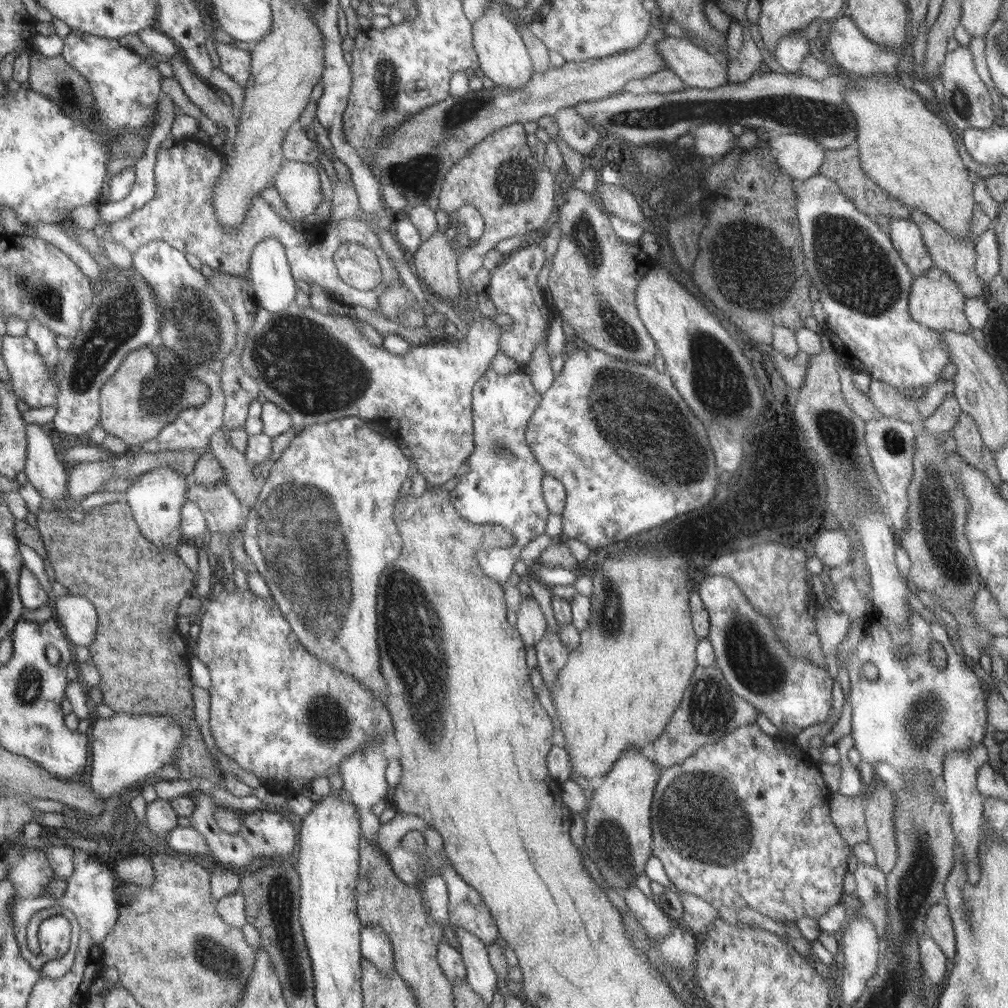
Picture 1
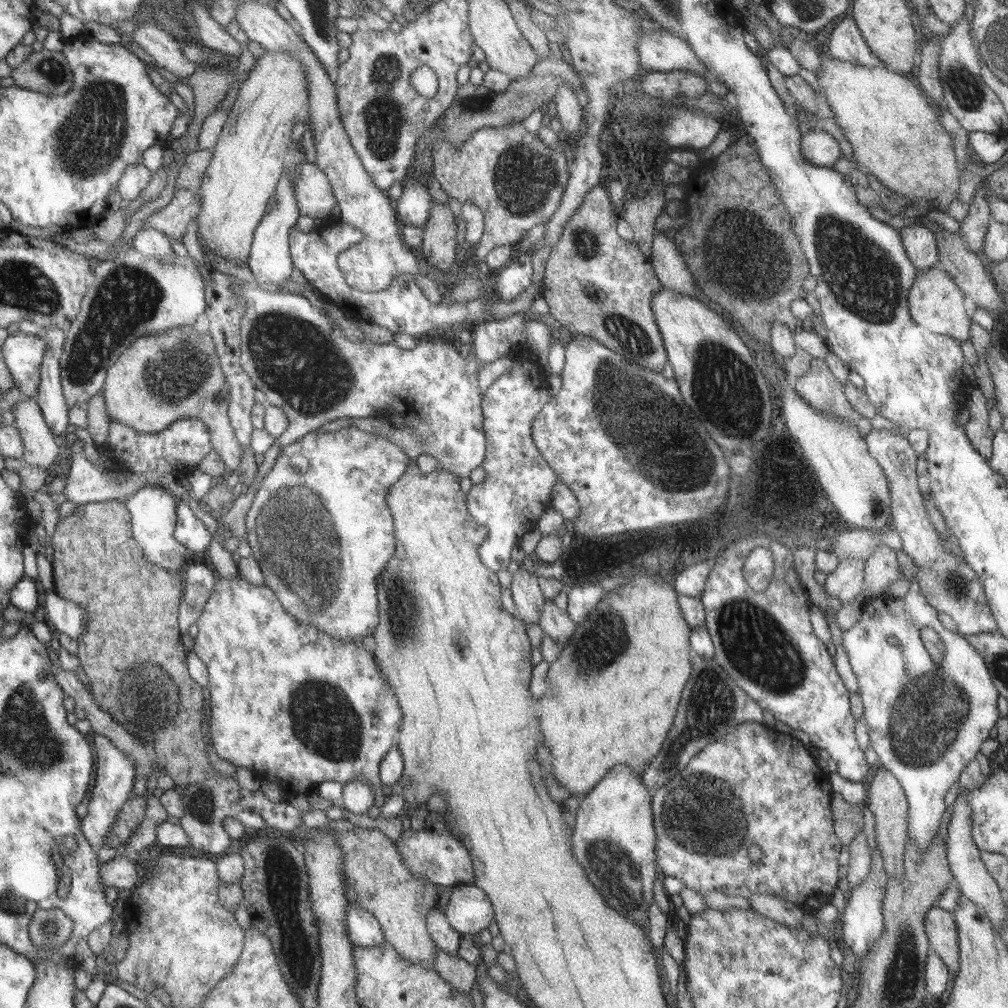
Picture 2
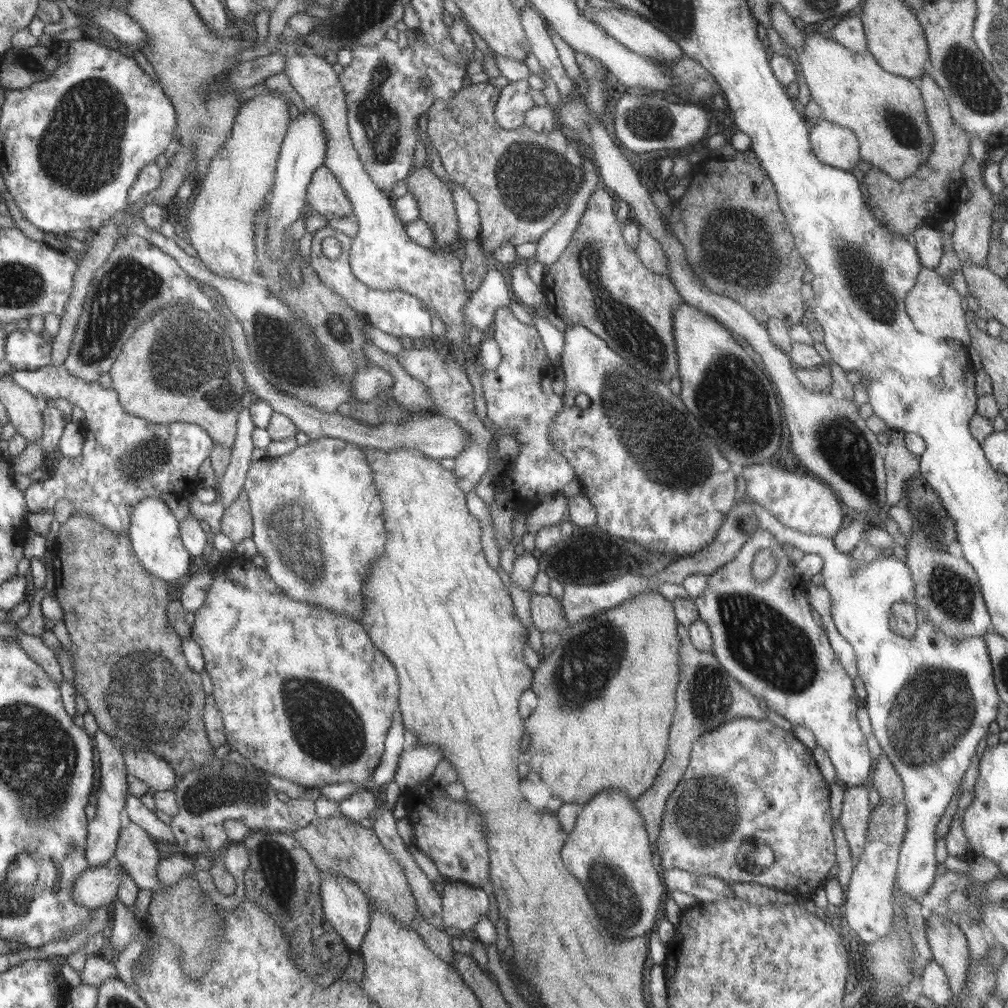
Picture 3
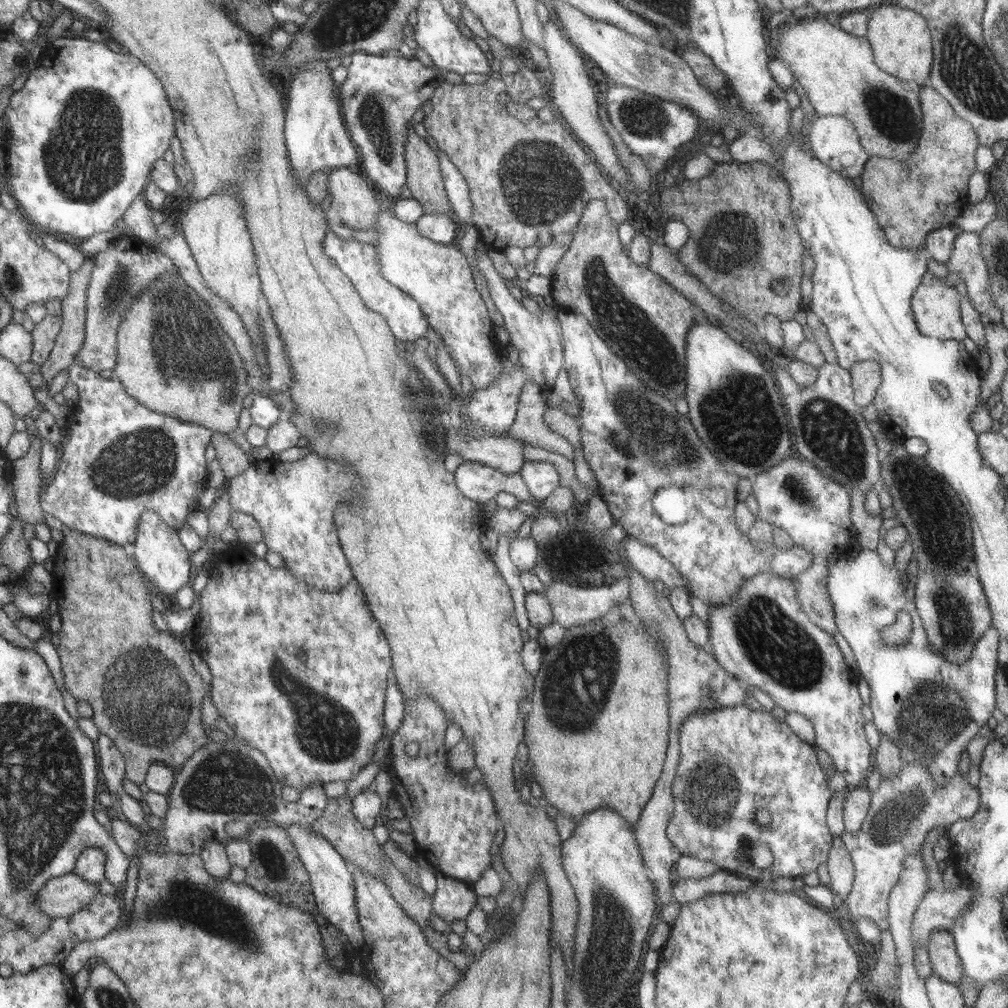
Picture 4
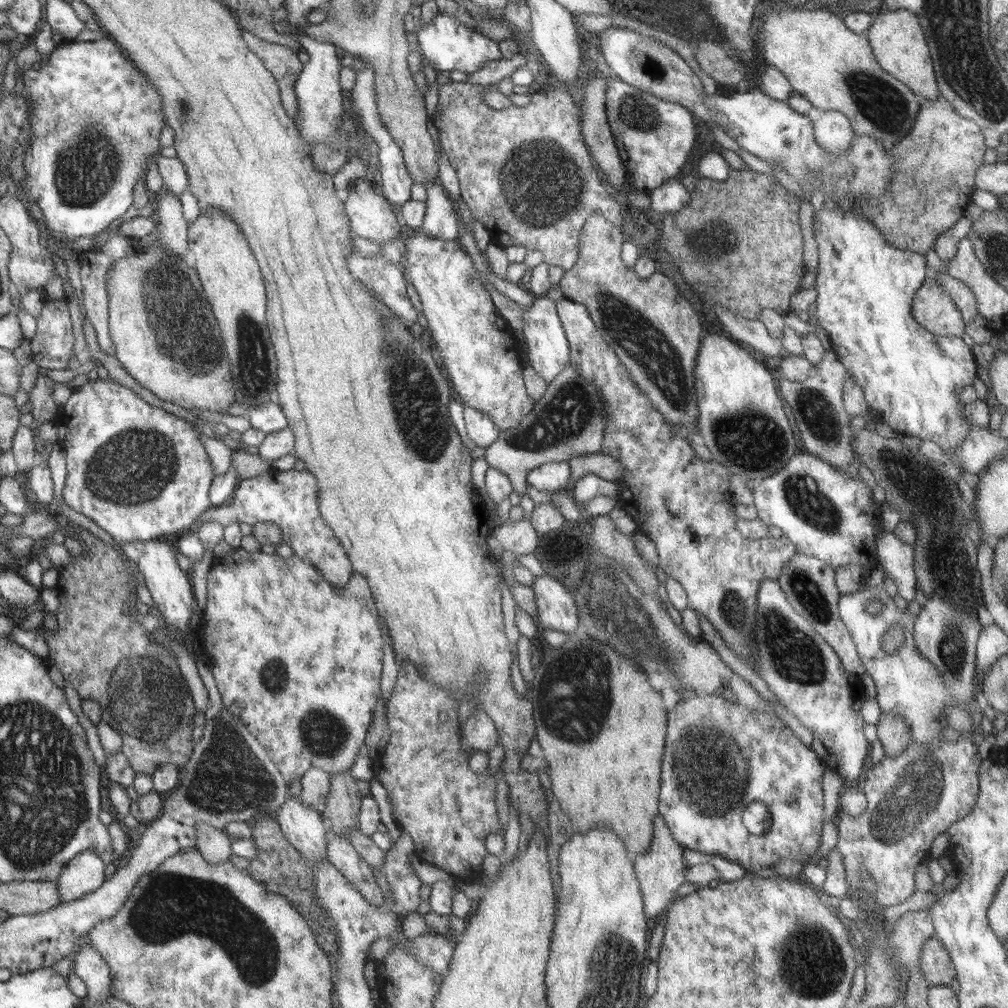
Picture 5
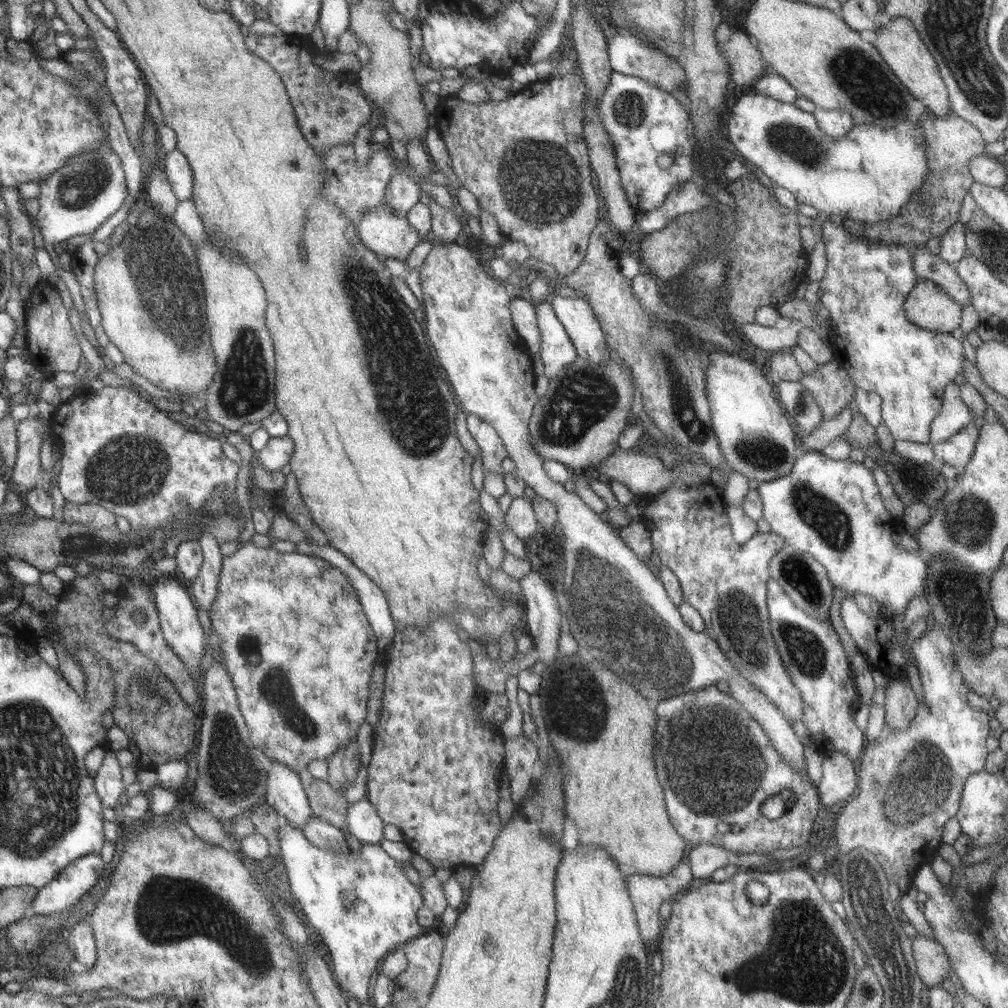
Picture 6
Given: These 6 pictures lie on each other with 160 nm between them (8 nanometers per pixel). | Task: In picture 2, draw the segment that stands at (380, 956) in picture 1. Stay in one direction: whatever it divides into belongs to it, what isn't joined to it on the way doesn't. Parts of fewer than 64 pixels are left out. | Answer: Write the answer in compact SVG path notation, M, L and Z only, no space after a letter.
M350 904L345 924L355 947L378 946L386 941L381 923L365 908Z

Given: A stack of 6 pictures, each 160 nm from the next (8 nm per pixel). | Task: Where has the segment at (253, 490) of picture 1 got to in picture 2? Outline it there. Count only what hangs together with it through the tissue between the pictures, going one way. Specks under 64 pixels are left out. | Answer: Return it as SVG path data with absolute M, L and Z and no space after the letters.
M192 325L169 330L158 336L140 337L118 357L117 363L109 370L103 389L106 412L118 422L131 426L138 434L152 434L166 430L173 422L182 419L200 419L212 434L213 451L216 451L225 462L228 472L238 470L243 453L238 444L228 406L230 405L230 390L226 381L221 359L216 353L216 345L212 344L211 336L196 332Z

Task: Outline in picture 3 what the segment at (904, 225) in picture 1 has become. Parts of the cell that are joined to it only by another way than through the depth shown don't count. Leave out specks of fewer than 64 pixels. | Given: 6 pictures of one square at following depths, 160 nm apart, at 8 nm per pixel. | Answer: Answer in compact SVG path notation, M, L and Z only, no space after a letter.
M922 226L910 237L924 267L936 269L942 258L942 232L937 226Z

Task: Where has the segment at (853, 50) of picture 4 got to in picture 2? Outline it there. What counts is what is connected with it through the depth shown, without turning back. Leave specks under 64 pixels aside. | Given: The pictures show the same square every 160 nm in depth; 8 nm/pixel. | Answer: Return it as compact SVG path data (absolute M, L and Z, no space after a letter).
M822 55L820 58L821 69L816 72L820 89L834 112L835 121L852 145L854 160L861 170L876 176L889 190L916 201L921 209L943 211L952 200L958 199L961 172L953 150L953 136L944 130L939 118L941 111L927 95L896 70L856 66Z

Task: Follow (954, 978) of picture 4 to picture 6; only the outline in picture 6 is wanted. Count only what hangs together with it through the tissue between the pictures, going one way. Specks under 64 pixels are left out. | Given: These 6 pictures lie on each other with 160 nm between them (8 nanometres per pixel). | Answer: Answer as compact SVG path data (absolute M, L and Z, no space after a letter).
M918 934L911 939L911 945L917 973L928 989L941 986L946 978L950 978L949 957L939 942Z

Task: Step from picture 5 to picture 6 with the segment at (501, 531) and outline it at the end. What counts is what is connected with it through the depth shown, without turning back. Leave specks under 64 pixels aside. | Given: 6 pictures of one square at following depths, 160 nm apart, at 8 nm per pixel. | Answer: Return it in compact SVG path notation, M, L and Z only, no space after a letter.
M526 496L512 499L512 503L505 513L505 523L507 528L523 541L530 540L536 532L542 532L533 503Z

